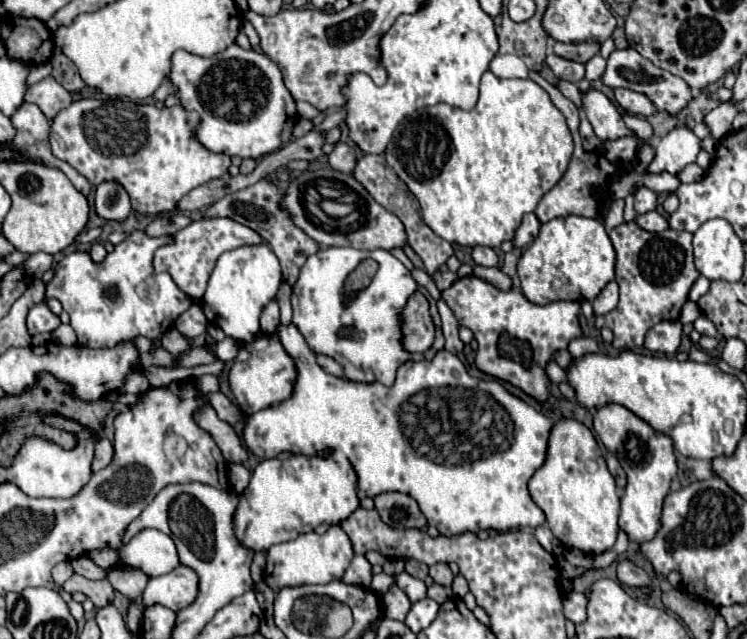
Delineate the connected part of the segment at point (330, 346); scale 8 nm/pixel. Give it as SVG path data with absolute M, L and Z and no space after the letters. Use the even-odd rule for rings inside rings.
M325 247L325 249L319 249L315 255L307 257L305 265L301 267L299 279L293 285L291 303L293 303L293 323L301 331L301 335L305 337L311 351L333 357L345 369L345 377L351 379L351 381L359 381L359 383L379 381L379 383L391 387L393 381L395 381L395 371L397 371L399 365L403 365L405 361L411 361L411 359L415 359L415 361L433 359L435 353L441 351L443 343L445 343L443 331L441 331L441 317L439 317L439 311L437 311L437 305L435 305L433 297L425 289L421 289L415 283L415 279L411 277L409 269L385 249L375 249L375 251L361 251L361 249L353 249L353 247ZM367 257L373 257L381 265L381 273L377 269L375 277L371 279L371 283L365 289L353 291L351 297L347 297L345 281L347 281L349 273L353 269L357 269L359 263ZM417 289L423 291L427 301L429 301L429 313L431 313L431 319L433 319L433 325L435 325L435 341L433 341L431 349L427 349L425 353L415 355L415 353L409 353L403 347L403 309L405 309L411 293L415 293Z

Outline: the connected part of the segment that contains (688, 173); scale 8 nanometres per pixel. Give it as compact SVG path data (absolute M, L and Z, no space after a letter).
M693 163L693 165L687 165L687 167L679 173L679 181L681 181L681 183L695 183L695 181L701 181L705 173L707 173L705 169L701 169L699 165Z

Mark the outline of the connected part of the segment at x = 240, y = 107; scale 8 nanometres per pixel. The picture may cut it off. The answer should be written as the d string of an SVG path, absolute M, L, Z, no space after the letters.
M237 43L213 57L175 51L167 81L173 83L181 107L199 115L193 133L199 143L213 153L259 159L261 155L287 145L293 137L293 127L297 123L295 101L283 83L277 63L265 53L241 49Z

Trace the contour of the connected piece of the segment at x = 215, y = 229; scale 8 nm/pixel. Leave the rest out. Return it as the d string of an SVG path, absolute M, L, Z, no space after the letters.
M201 217L193 219L187 227L177 231L173 235L173 243L157 249L153 265L157 271L167 271L183 293L187 293L193 299L201 299L217 257L241 245L255 245L255 243L263 243L263 239L253 229L229 217Z

